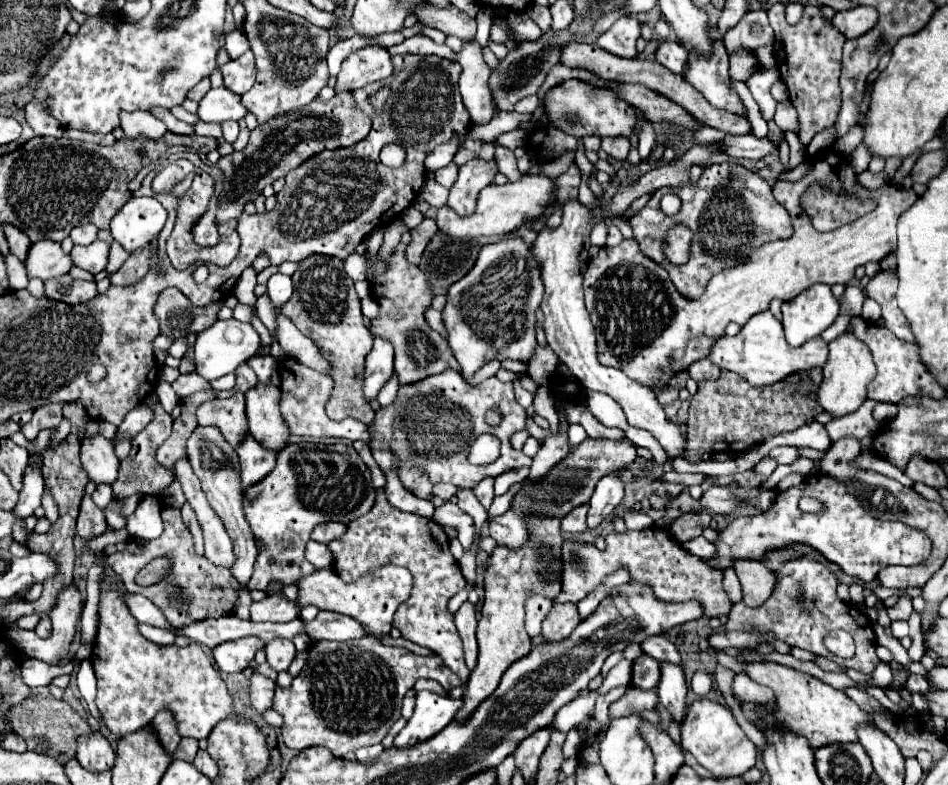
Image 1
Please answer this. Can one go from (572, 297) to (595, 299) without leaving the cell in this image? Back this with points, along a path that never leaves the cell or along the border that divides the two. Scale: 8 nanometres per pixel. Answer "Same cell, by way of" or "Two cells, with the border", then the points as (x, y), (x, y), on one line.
Two cells, with the border (591, 259), (588, 269), (584, 274), (582, 288), (585, 296), (585, 305), (597, 336), (598, 358), (603, 365), (619, 368), (624, 374)

